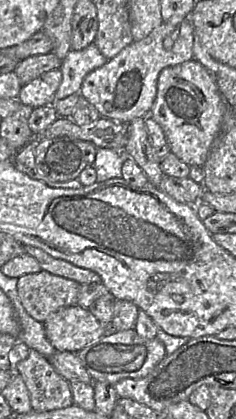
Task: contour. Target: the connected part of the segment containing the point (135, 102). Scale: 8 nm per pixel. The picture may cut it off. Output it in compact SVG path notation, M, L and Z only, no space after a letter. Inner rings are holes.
M187 18L177 24L163 23L140 41L133 41L102 67L90 72L79 92L99 112L101 118L130 123L145 118L157 95L158 77L167 67L194 59L194 29Z

